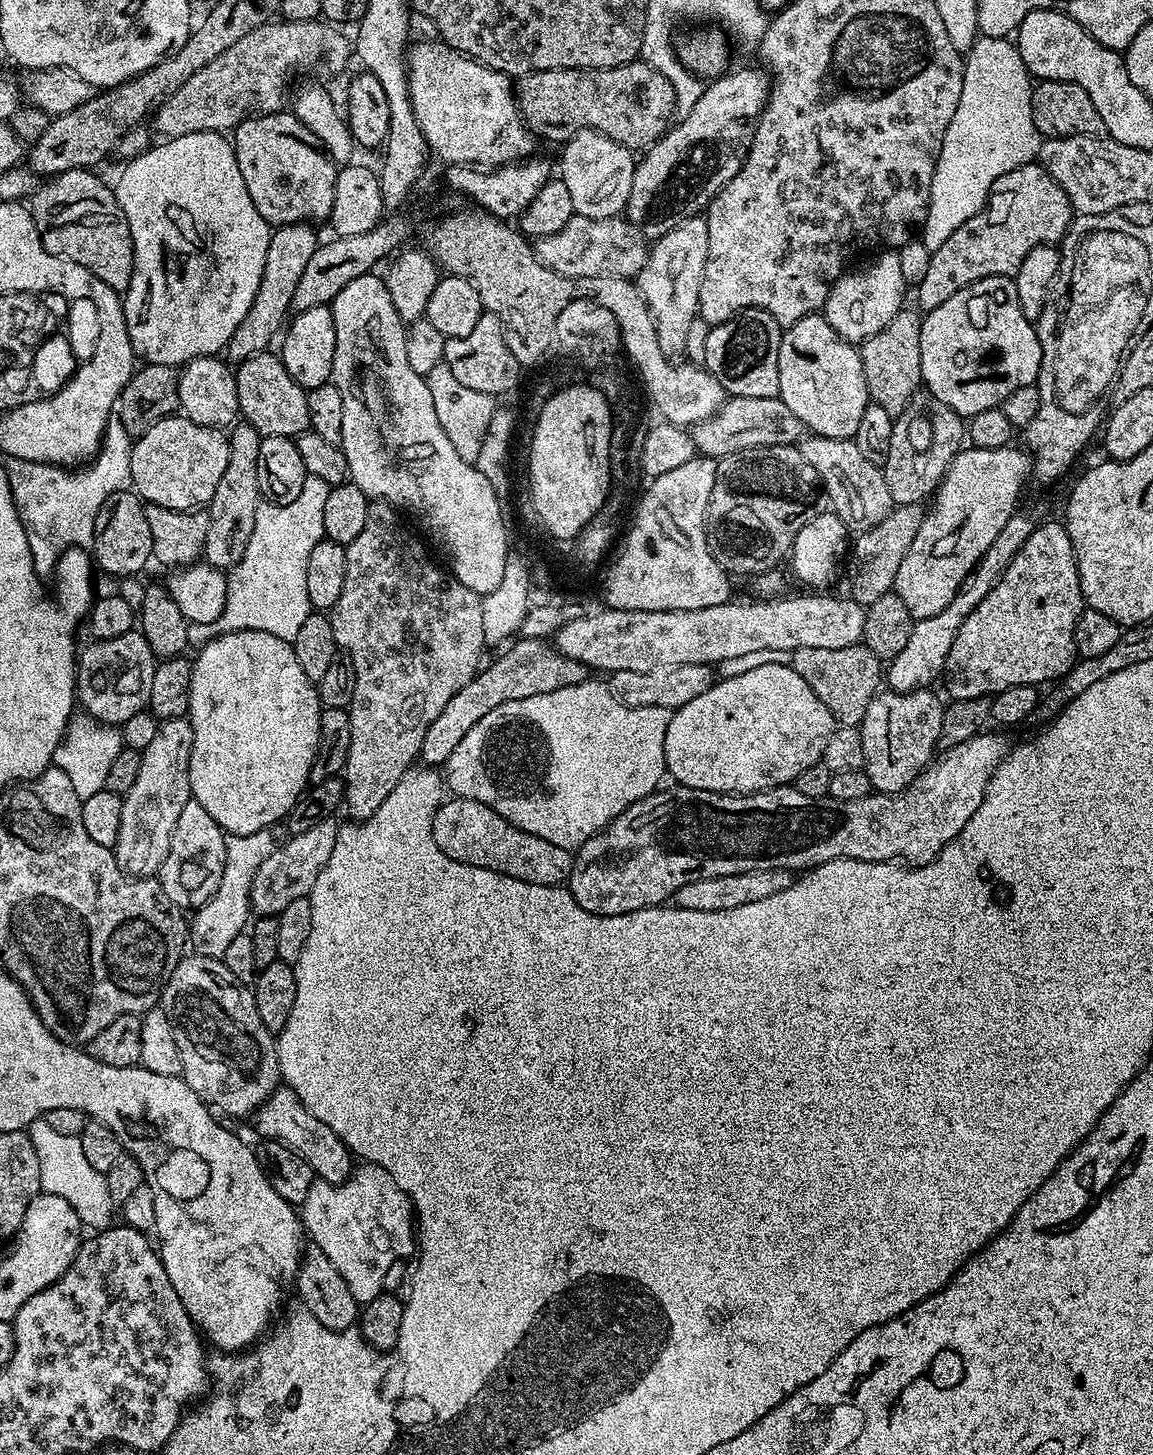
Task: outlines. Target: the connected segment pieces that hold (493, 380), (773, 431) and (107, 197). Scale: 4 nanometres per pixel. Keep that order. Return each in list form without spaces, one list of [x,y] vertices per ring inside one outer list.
[[[485,312],[478,318],[474,330],[466,334],[466,338],[447,338],[444,342],[444,364],[450,366],[454,378],[470,386],[470,390],[482,390],[482,394],[490,394],[500,398],[520,380],[522,366],[514,358],[509,333],[504,323],[492,312]]]
[[[733,396],[725,399],[723,406],[713,416],[690,428],[696,451],[701,456],[719,458],[729,456],[738,450],[750,450],[762,446],[799,445],[806,435],[802,418],[797,418],[782,402],[779,396],[774,398],[746,398]]]
[[[75,168],[45,179],[30,197],[32,220],[40,232],[42,246],[51,256],[61,256],[90,270],[106,286],[123,294],[134,270],[130,226],[122,206],[118,206],[115,191],[109,185],[107,188],[96,174]]]

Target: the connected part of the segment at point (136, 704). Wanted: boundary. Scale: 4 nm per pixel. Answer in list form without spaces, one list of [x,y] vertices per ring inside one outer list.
[[[139,630],[121,636],[97,639],[78,656],[76,669],[76,698],[87,715],[99,720],[101,724],[119,726],[126,718],[145,711],[150,698],[150,685],[158,663],[156,655],[150,650],[150,642]]]

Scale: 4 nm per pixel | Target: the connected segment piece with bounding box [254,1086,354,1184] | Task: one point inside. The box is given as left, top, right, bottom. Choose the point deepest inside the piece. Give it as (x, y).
(285, 1118)

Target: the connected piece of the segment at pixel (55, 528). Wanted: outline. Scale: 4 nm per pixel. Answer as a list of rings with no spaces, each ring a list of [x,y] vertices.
[[[113,414],[108,419],[100,451],[87,466],[79,470],[69,471],[67,467],[58,464],[43,464],[33,460],[7,461],[6,471],[12,497],[26,530],[26,542],[30,546],[37,576],[44,578],[47,572],[48,575],[55,573],[56,564],[67,548],[91,545],[94,518],[98,518],[102,502],[106,502],[110,494],[123,492],[131,485],[130,458],[133,443],[133,436],[126,430],[119,416]]]

